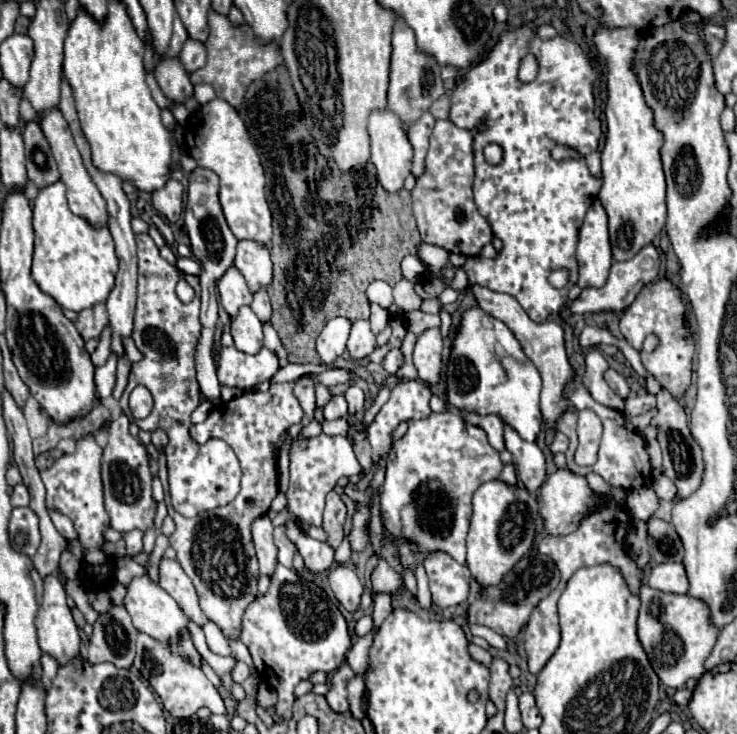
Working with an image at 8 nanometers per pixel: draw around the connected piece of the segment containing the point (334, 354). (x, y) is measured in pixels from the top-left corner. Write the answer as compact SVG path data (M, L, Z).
M336 316L328 320L328 324L324 326L316 342L316 350L324 364L332 364L338 356L344 354L350 328L352 328L352 322L344 316Z

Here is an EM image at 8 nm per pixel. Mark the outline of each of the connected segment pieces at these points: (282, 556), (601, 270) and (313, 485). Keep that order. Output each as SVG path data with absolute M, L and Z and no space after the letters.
M282 526L274 530L274 544L278 548L278 562L282 562L286 568L290 568L292 558L294 558L294 544L286 538Z
M600 200L590 206L584 218L576 258L580 264L580 288L598 288L606 282L606 276L612 266L612 252L608 240L608 216Z
M302 432L292 440L290 446L290 488L286 492L290 516L308 526L322 526L322 512L326 494L334 490L342 476L360 474L362 466L356 460L352 444L344 436L318 434L314 438L302 436Z

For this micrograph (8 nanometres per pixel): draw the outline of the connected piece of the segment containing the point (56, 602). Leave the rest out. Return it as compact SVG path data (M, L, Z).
M56 574L44 576L44 596L42 596L42 602L40 602L38 614L36 614L36 630L38 630L40 648L44 652L52 654L60 664L66 664L66 662L70 662L78 656L78 652L80 652L78 626L76 626L76 622L72 618L72 612L68 608L64 586L62 586L62 582Z

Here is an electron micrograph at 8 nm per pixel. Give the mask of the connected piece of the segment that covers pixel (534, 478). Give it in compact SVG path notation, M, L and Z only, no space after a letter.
M506 426L506 432L504 432L504 438L506 438L506 448L514 456L518 480L526 486L528 492L536 494L538 488L542 486L542 482L546 480L546 458L542 454L542 450L536 444L522 440L508 426Z

